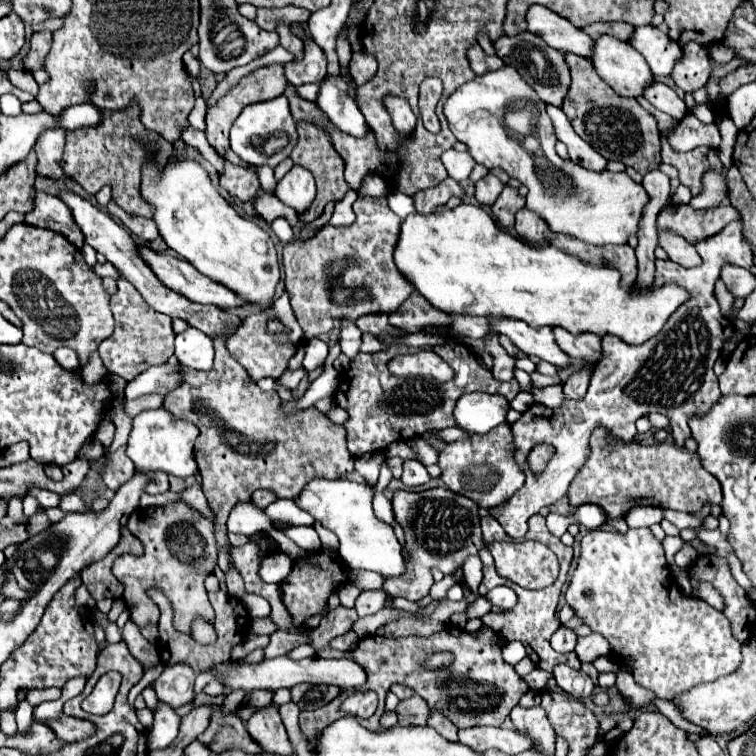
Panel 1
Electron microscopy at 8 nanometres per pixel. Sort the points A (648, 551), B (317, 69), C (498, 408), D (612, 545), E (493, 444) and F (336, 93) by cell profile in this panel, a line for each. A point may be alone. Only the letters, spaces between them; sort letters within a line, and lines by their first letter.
A D
B
C
E
F

